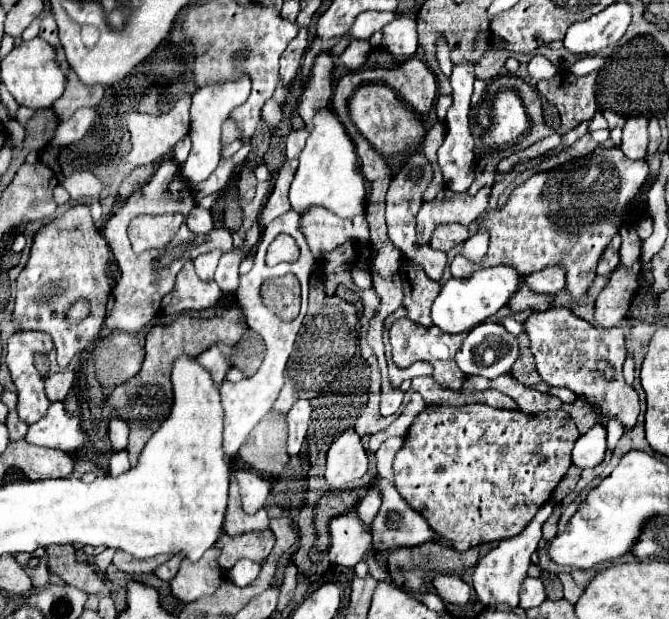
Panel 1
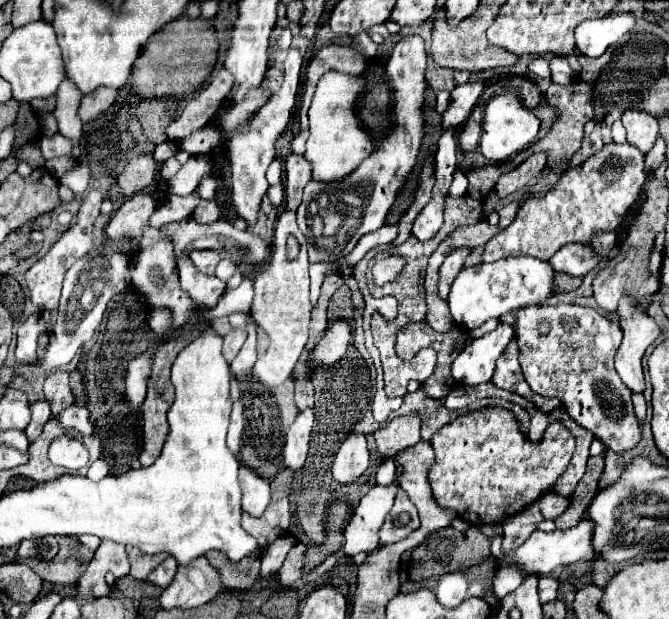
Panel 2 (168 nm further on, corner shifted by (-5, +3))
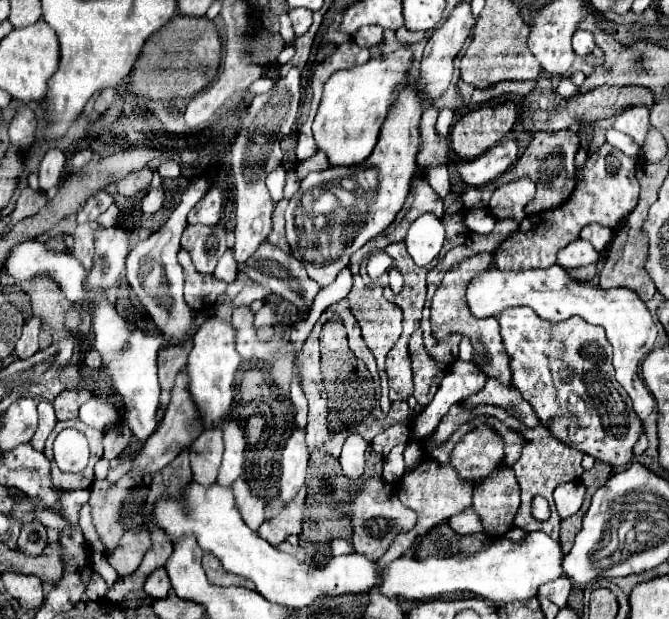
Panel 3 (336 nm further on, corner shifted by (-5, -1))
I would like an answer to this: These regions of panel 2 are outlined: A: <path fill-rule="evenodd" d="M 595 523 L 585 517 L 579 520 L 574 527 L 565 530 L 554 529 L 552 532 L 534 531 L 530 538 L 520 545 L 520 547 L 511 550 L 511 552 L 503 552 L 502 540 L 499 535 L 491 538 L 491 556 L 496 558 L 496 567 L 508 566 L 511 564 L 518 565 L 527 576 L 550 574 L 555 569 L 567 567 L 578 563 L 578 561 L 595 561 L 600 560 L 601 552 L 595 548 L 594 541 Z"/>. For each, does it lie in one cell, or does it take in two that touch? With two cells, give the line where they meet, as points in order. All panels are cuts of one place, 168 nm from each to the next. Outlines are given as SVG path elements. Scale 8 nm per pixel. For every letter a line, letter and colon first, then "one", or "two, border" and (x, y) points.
A: one

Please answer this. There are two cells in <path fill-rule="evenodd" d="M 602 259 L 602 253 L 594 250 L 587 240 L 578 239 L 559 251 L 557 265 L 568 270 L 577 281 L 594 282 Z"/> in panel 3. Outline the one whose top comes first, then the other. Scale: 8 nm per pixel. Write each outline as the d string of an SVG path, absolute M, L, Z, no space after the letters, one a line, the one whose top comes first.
M578 239L559 251L557 265L569 270L591 265L592 263L600 265L602 259L602 253L594 250L594 247L587 240Z
M592 263L591 265L585 265L584 267L578 267L569 269L568 273L572 278L576 278L577 281L594 282L596 281L596 274L598 272L599 265Z

